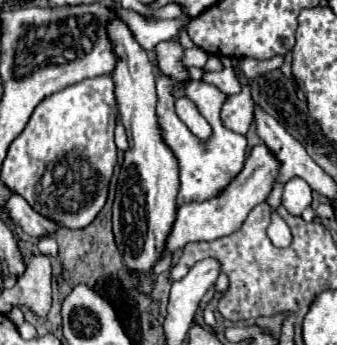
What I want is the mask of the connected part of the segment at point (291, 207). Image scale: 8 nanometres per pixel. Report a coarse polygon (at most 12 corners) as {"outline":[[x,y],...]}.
{"outline":[[301,178],[285,184],[283,206],[293,214],[311,206],[313,192]]}

